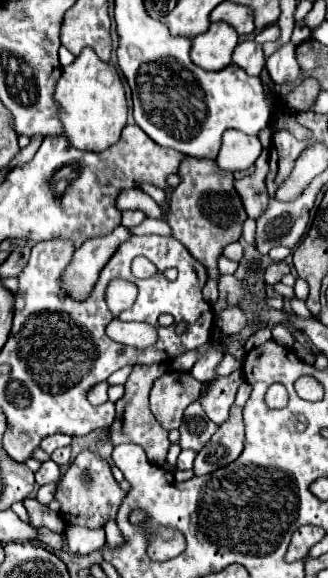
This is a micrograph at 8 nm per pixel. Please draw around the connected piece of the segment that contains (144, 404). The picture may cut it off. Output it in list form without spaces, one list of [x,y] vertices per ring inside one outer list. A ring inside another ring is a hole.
[[[153,364],[153,365],[136,365],[126,381],[126,393],[122,399],[116,401],[116,419],[110,427],[110,443],[116,447],[120,443],[136,443],[140,445],[146,455],[148,461],[154,465],[162,465],[166,461],[166,453],[170,447],[168,441],[168,431],[156,421],[156,417],[152,415],[150,407],[148,407],[148,393],[152,389],[152,383],[163,375],[168,369],[167,364]]]

